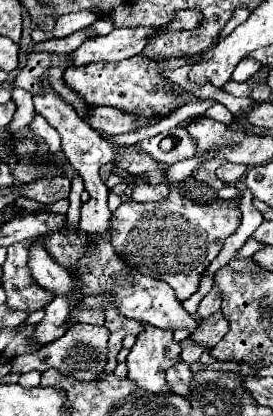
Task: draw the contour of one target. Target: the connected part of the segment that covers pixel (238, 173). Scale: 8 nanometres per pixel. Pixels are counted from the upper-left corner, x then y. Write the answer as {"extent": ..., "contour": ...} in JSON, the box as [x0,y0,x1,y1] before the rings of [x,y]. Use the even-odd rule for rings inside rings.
{"extent":[217,164,247,184],"contour":[[[223,164],[217,170],[217,178],[225,184],[235,184],[243,176],[245,170],[247,170],[247,166],[241,166],[241,164]]]}

